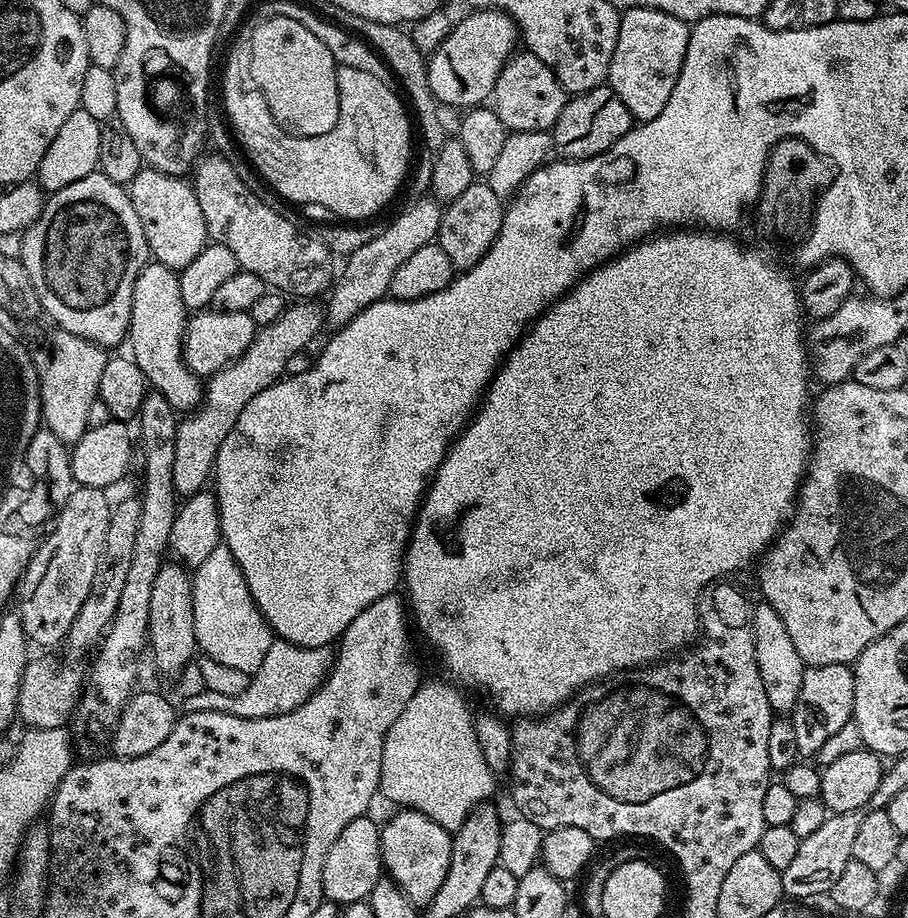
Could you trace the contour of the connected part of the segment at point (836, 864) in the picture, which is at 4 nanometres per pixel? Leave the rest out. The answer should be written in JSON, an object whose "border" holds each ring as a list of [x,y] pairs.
{"border":[[[875,792],[866,805],[858,810],[829,815],[813,834],[801,839],[793,861],[781,871],[781,891],[794,900],[829,893],[834,882],[838,882],[839,875],[852,860],[855,835],[858,834],[858,829],[866,814],[883,810],[880,800],[876,800]]]}

